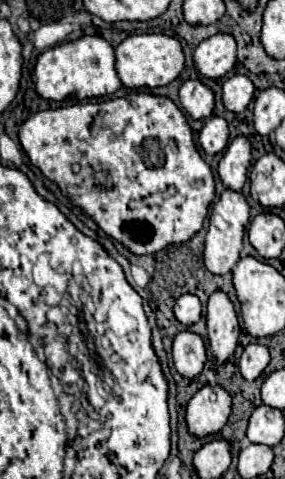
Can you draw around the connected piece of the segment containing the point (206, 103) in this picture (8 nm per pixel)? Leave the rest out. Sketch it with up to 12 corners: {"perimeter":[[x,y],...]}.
{"perimeter":[[199,79],[181,85],[179,99],[193,119],[213,113],[215,93]]}

